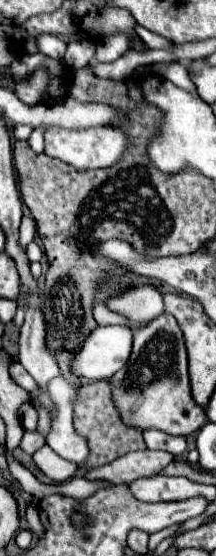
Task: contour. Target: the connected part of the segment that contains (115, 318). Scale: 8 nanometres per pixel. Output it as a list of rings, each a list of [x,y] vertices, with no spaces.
[[[96,302],[96,306],[94,306],[94,318],[96,318],[98,324],[124,324],[124,326],[130,324],[130,322],[126,320],[126,316],[112,312],[112,310],[106,308],[102,302]]]

